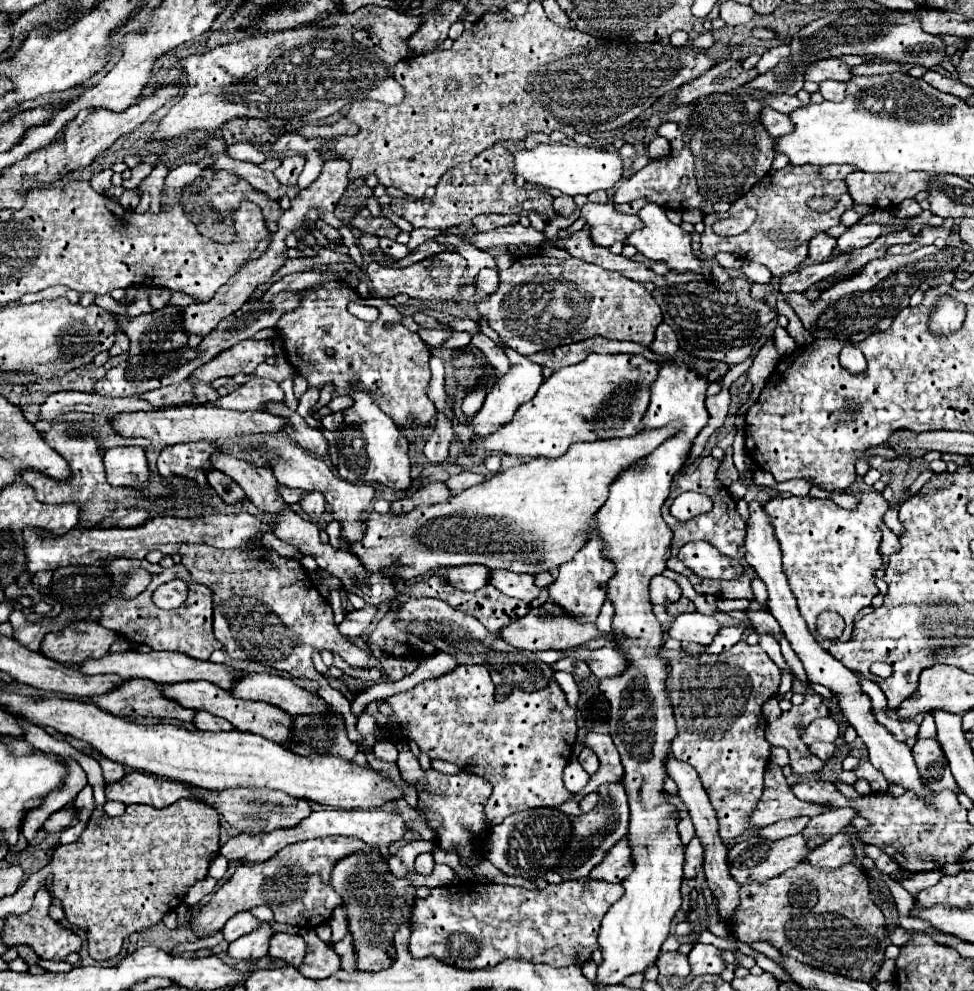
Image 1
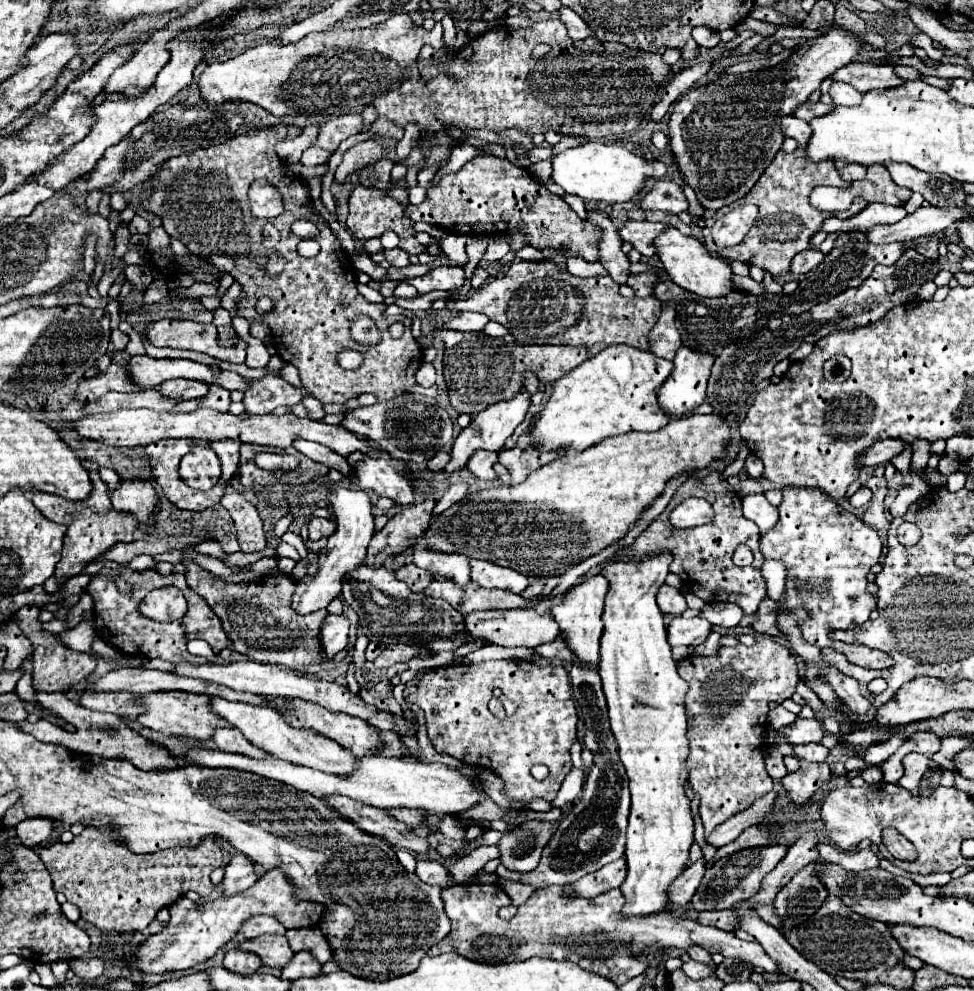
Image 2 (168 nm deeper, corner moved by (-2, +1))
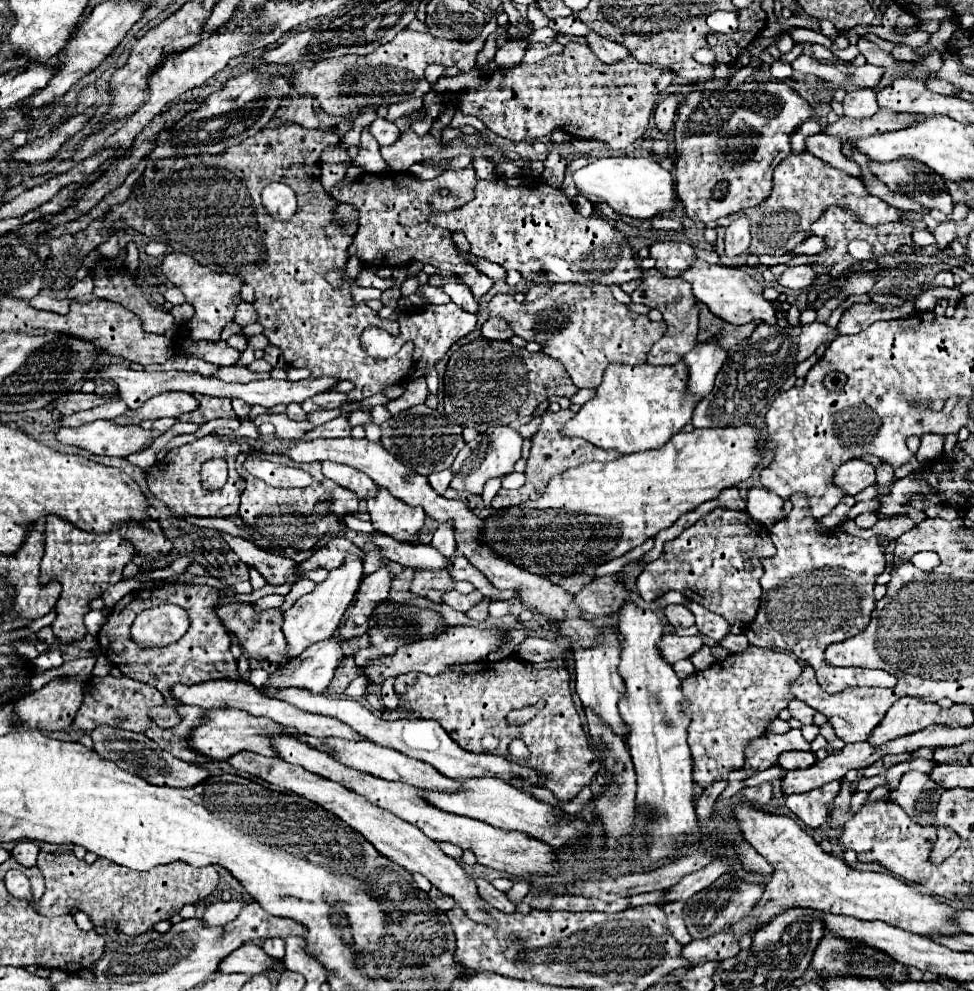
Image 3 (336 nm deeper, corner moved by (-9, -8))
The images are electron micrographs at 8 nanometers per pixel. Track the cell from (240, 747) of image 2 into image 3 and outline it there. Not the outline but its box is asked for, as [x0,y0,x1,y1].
[229,751,493,923]

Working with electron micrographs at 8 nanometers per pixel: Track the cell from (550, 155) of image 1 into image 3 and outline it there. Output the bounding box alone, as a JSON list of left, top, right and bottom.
[573,157,675,219]

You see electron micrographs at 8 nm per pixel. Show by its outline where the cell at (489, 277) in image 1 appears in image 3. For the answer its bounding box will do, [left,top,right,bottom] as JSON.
[331,165,493,299]

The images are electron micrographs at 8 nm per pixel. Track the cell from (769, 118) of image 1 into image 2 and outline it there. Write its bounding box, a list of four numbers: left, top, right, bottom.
[782,116,812,146]

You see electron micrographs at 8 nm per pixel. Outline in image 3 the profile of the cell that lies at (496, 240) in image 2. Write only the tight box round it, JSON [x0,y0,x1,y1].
[351,285,382,304]

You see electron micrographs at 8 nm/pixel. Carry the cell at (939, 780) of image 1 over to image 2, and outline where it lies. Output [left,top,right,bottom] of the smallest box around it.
[898,754,954,796]

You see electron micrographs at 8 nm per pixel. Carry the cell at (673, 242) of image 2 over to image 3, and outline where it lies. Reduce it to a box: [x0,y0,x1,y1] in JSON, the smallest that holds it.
[681,261,775,325]

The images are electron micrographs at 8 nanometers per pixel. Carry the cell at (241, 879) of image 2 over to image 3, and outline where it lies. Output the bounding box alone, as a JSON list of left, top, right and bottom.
[203,899,247,925]

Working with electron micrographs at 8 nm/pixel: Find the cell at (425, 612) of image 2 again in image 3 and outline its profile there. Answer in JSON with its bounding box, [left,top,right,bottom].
[369,601,449,655]

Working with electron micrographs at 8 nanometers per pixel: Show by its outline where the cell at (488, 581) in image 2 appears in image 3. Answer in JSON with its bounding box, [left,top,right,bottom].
[449,555,517,601]

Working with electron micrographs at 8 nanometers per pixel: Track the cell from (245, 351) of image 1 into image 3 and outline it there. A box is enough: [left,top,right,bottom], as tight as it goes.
[113,393,197,425]

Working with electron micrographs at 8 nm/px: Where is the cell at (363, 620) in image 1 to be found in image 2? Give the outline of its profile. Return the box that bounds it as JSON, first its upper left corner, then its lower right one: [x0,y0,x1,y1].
[320,614,348,660]

